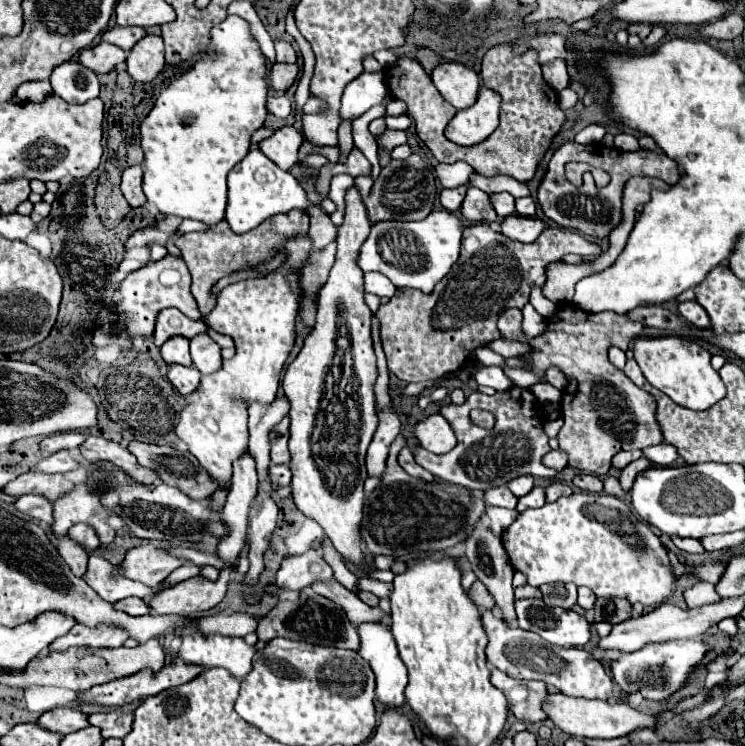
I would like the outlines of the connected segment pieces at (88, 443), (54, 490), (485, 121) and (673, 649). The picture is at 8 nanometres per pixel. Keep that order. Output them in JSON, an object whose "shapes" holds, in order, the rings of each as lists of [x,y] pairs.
{"shapes":[[[[89,435],[85,439],[85,443],[79,447],[79,451],[85,457],[85,461],[89,461],[89,463],[99,461],[99,459],[111,461],[117,467],[125,469],[125,473],[129,473],[131,477],[137,477],[137,481],[141,481],[141,483],[157,483],[159,481],[159,477],[153,471],[137,465],[135,457],[121,443],[115,443],[115,441],[107,441],[107,439]]],[[[25,473],[25,475],[19,475],[17,479],[9,481],[5,487],[3,487],[3,493],[5,495],[11,495],[11,497],[19,497],[19,495],[41,495],[45,497],[47,501],[57,501],[59,497],[63,497],[65,493],[69,493],[73,489],[73,483],[67,481],[63,475],[47,475],[47,473]]],[[[481,85],[477,101],[471,107],[457,111],[449,121],[445,135],[457,145],[475,145],[489,137],[499,127],[499,107],[501,95],[485,85]]],[[[667,641],[667,643],[657,643],[657,645],[645,645],[639,651],[613,659],[611,669],[613,669],[615,681],[625,693],[641,693],[645,699],[663,701],[685,683],[687,673],[703,661],[707,651],[709,647],[701,641],[683,641],[683,643]]]]}

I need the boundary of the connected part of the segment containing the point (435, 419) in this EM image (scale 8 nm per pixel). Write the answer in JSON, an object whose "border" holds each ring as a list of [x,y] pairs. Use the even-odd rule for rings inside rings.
{"border":[[[431,415],[413,427],[417,441],[431,453],[447,453],[455,447],[455,433],[443,415]]]}

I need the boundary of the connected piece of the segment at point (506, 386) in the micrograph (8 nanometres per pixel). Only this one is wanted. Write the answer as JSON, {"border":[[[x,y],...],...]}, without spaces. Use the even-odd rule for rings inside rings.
{"border":[[[483,367],[483,369],[479,369],[477,375],[475,375],[475,381],[479,385],[487,385],[487,387],[493,387],[497,391],[509,391],[515,385],[501,367]]]}

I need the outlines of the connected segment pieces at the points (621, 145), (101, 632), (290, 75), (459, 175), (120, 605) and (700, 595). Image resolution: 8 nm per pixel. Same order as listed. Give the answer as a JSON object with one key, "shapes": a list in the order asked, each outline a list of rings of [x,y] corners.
{"shapes":[[[[619,133],[617,135],[617,149],[621,149],[621,151],[637,151],[639,149],[639,141],[633,135]]],[[[75,625],[65,637],[59,637],[49,645],[49,651],[65,651],[71,647],[89,647],[89,649],[113,649],[125,641],[125,633],[119,629],[85,629]]],[[[275,63],[269,71],[269,83],[275,91],[285,91],[291,87],[291,83],[297,77],[297,65],[285,65],[285,63]]],[[[455,161],[455,163],[439,163],[435,167],[435,173],[441,181],[443,187],[455,187],[455,185],[467,185],[469,175],[473,173],[473,167],[467,165],[465,161]]],[[[127,597],[127,599],[117,601],[117,609],[125,611],[125,613],[129,613],[129,615],[147,615],[147,613],[151,613],[149,603],[145,603],[145,601],[139,599],[139,597]]],[[[697,583],[691,589],[685,591],[685,601],[689,607],[703,607],[703,605],[711,605],[711,603],[719,603],[721,599],[713,593],[713,585],[711,583]]]]}

